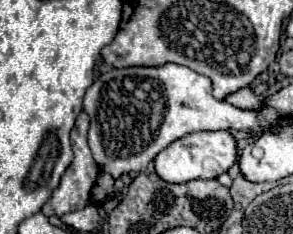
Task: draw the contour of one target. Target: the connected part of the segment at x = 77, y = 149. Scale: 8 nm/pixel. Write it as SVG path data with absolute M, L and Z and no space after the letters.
M80 113L76 123L74 123L74 129L70 133L70 141L72 141L72 151L74 151L74 161L68 165L68 169L64 171L62 179L60 179L60 185L54 189L50 201L42 207L42 213L44 215L56 215L56 217L62 217L64 213L72 213L72 211L80 211L84 209L88 203L90 203L90 195L92 195L92 187L100 175L100 167L96 165L92 153L90 153L90 147L88 147L88 117L86 113Z

